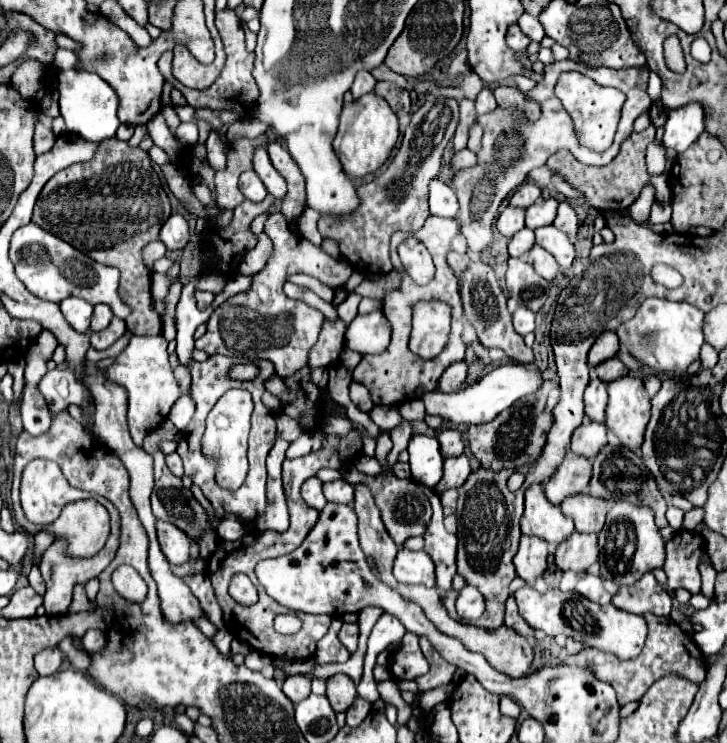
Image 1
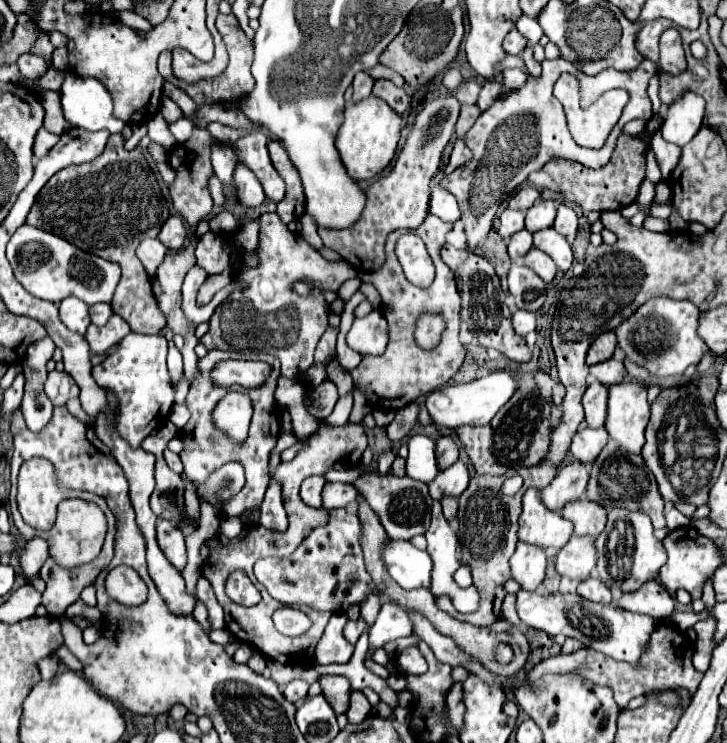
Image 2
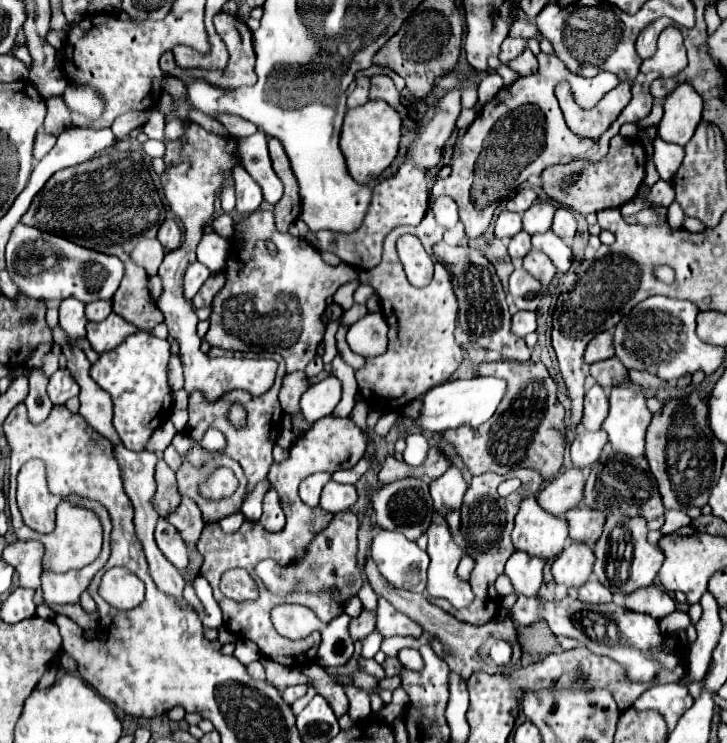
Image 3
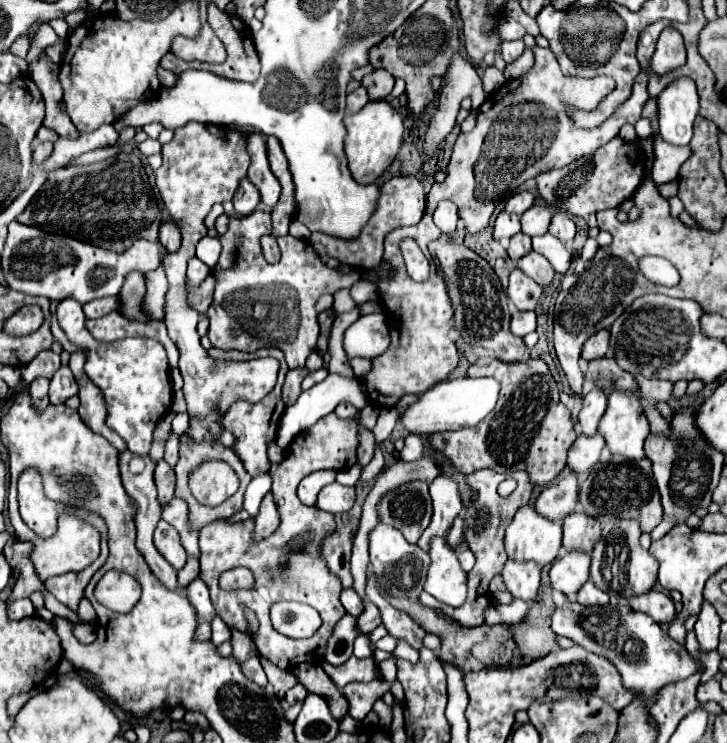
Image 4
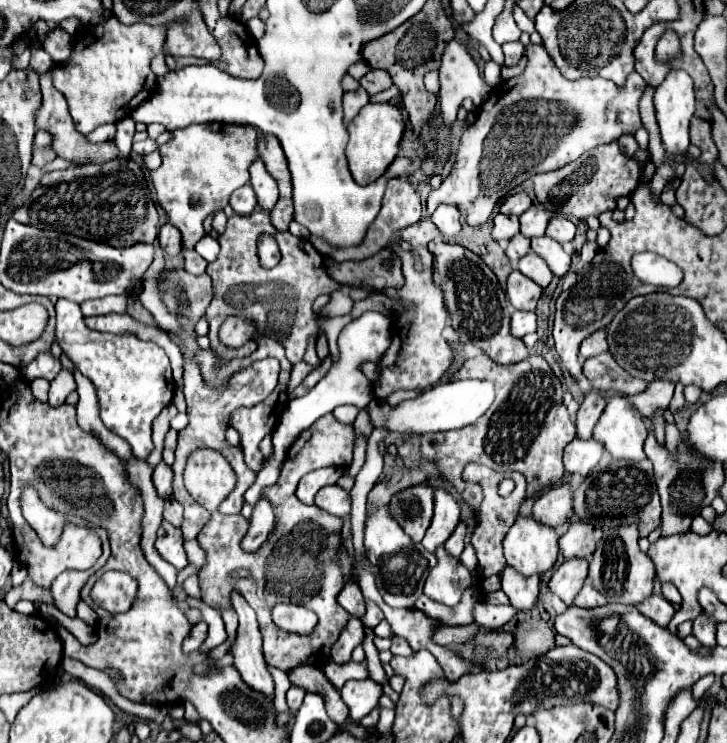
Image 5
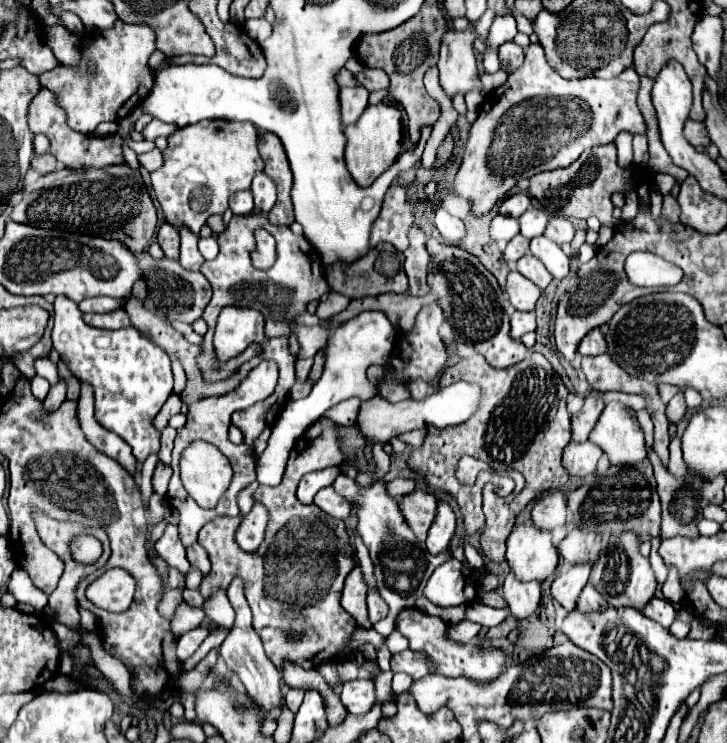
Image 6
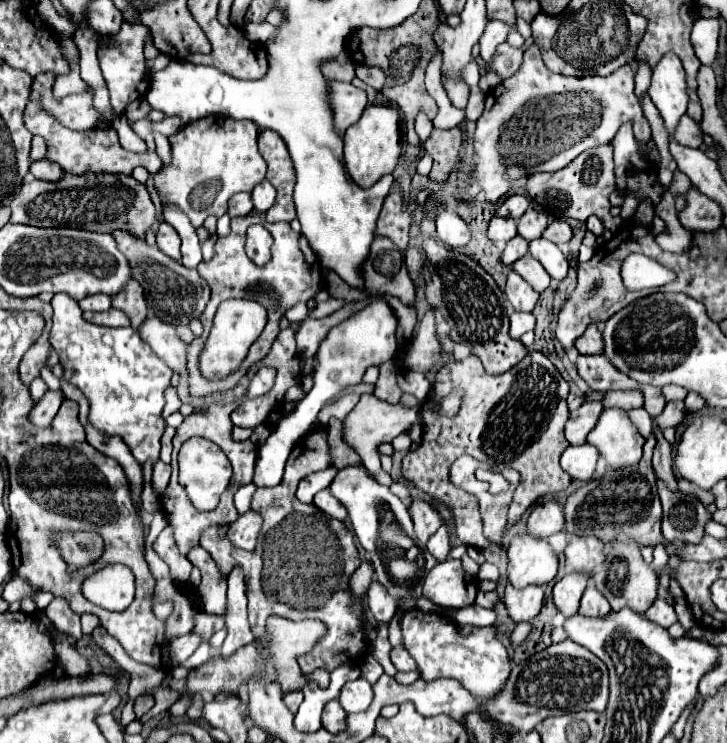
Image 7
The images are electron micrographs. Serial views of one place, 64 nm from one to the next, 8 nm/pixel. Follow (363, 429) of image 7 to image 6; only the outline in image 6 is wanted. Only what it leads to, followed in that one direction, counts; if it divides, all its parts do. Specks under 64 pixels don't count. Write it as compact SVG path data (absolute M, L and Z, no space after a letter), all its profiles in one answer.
M456 382L452 386L440 388L436 394L428 396L426 400L402 400L398 404L392 404L380 396L374 396L370 400L364 400L360 404L358 416L354 426L360 430L360 434L366 438L366 442L376 444L376 442L390 442L392 438L422 428L426 430L426 426L436 426L436 428L446 428L446 426L454 426L454 424L462 424L464 420L468 420L468 416L472 416L472 412L476 412L478 408L478 400L480 400L480 388L476 388L474 384L468 382Z

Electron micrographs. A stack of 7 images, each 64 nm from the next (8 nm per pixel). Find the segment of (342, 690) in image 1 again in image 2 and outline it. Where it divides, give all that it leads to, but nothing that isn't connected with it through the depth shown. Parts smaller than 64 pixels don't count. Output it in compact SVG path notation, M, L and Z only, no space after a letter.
M320 676L324 698L330 702L336 714L344 714L350 704L350 682L344 676Z

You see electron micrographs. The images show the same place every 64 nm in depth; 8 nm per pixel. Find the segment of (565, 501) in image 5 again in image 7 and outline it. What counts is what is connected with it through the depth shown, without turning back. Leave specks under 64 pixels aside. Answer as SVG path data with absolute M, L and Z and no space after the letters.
M548 500L544 504L534 506L528 518L528 534L534 538L550 538L552 534L564 528L564 514L562 502Z

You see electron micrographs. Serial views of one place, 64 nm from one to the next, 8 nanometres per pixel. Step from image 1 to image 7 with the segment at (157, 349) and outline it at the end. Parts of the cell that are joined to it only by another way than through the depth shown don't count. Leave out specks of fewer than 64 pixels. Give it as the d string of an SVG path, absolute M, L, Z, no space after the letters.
M54 294L52 298L52 330L50 330L50 344L60 356L60 364L64 368L64 380L74 384L84 392L90 402L90 416L88 422L106 436L120 436L126 446L130 448L132 456L144 464L146 460L158 460L160 456L160 438L164 434L166 422L162 418L164 408L164 390L170 384L172 370L160 360L150 346L138 336L134 328L106 328L82 318L82 310L76 300L68 294Z

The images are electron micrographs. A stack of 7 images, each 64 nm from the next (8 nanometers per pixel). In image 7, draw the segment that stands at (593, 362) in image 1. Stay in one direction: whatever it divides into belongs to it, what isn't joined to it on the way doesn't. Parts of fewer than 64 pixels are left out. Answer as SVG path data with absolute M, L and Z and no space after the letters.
M590 324L584 330L584 334L576 340L576 348L580 354L602 354L604 352L602 332L596 328L596 324Z

